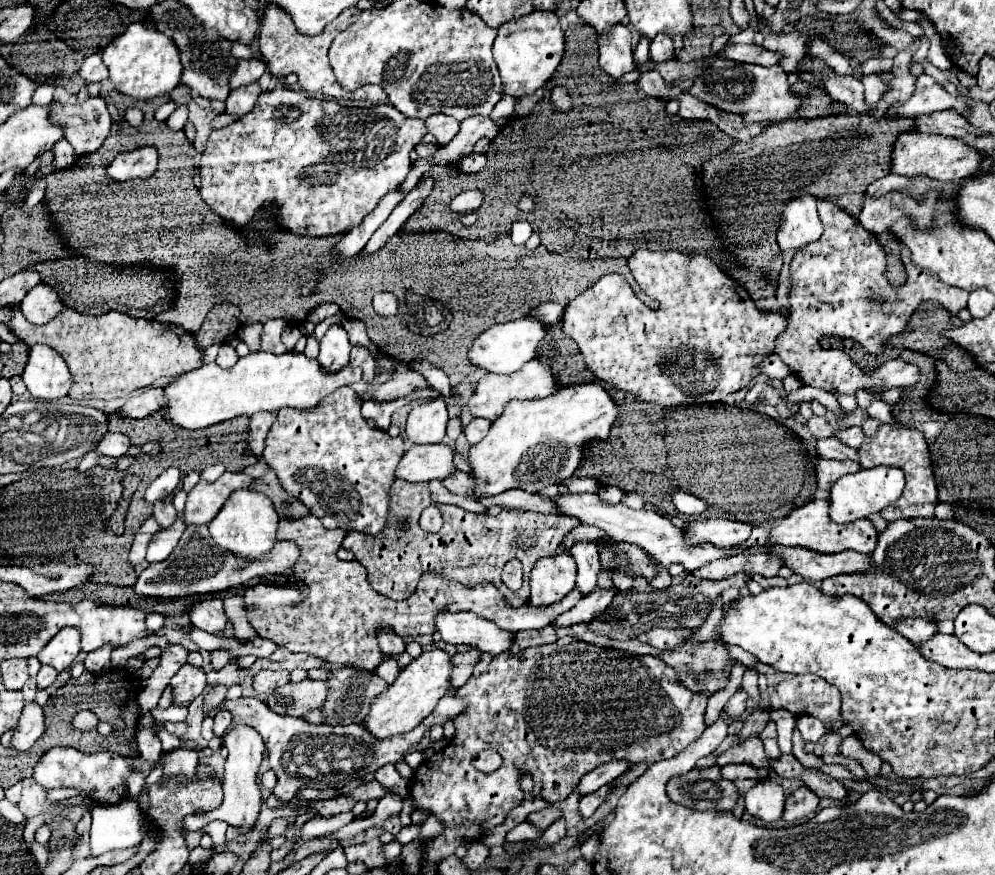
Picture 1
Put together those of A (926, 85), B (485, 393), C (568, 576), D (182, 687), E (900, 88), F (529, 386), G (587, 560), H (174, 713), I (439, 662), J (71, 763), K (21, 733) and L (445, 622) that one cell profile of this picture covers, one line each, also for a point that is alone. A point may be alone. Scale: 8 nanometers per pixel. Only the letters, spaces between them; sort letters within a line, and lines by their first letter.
A
B F
C
D
E
G
H
I
J
K
L

